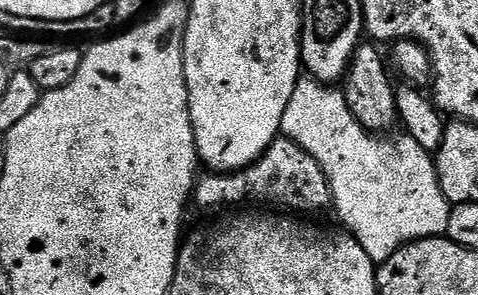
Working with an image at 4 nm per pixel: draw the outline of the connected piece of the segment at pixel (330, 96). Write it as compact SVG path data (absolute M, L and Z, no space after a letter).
M310 74L300 75L297 86L293 86L293 98L289 98L289 106L285 106L285 118L281 118L279 131L286 139L301 146L301 150L305 150L305 154L309 154L313 162L321 166L329 182L333 212L339 215L339 220L343 223L340 225L351 233L361 250L369 254L376 266L386 262L406 244L446 233L453 205L441 190L432 153L417 146L414 138L406 134L400 135L399 144L394 144L393 141L387 140L391 138L366 132L361 122L353 118L338 87L325 84Z

